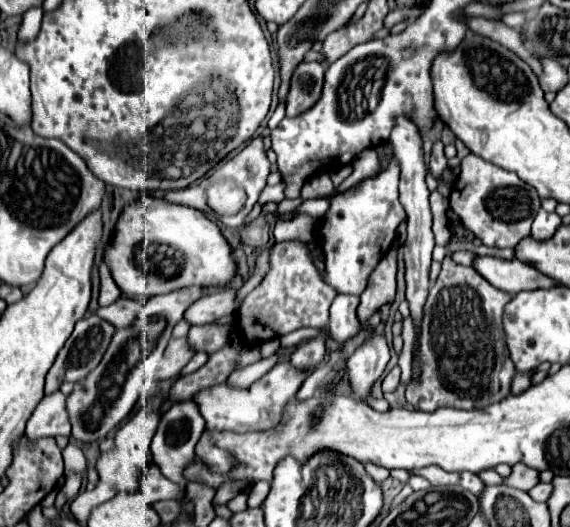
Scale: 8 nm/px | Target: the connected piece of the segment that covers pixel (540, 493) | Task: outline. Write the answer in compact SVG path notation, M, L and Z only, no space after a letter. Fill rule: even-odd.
M537 484L535 488L529 490L531 498L537 500L537 502L547 502L549 496L551 496L551 492L553 492L553 484Z

